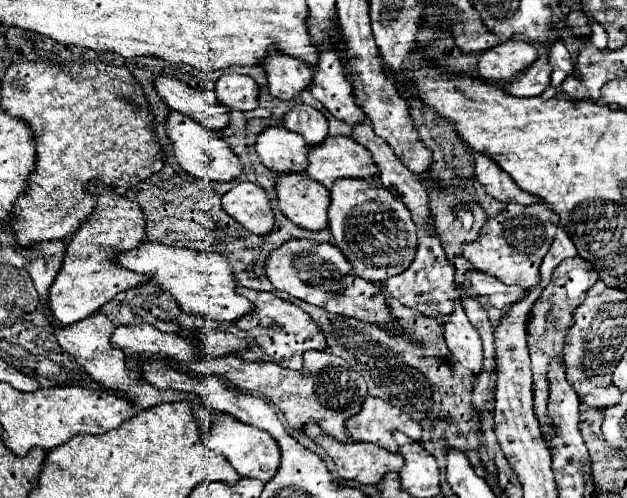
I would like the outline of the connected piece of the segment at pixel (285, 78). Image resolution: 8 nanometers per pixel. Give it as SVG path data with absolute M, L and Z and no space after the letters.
M269 50L263 66L267 70L269 92L279 100L293 100L311 86L311 68L297 58Z

